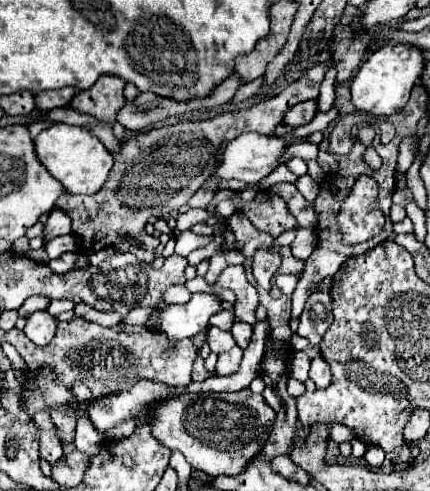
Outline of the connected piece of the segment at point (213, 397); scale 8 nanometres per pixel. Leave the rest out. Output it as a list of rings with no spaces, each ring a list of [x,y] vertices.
[[[250,389],[238,393],[198,393],[198,395],[180,395],[170,401],[156,405],[154,419],[150,421],[154,437],[164,443],[170,451],[180,451],[186,461],[196,471],[204,471],[206,475],[240,475],[246,467],[262,453],[262,445],[266,443],[266,433],[270,425],[274,425],[274,409],[266,405],[262,395],[252,393]]]

